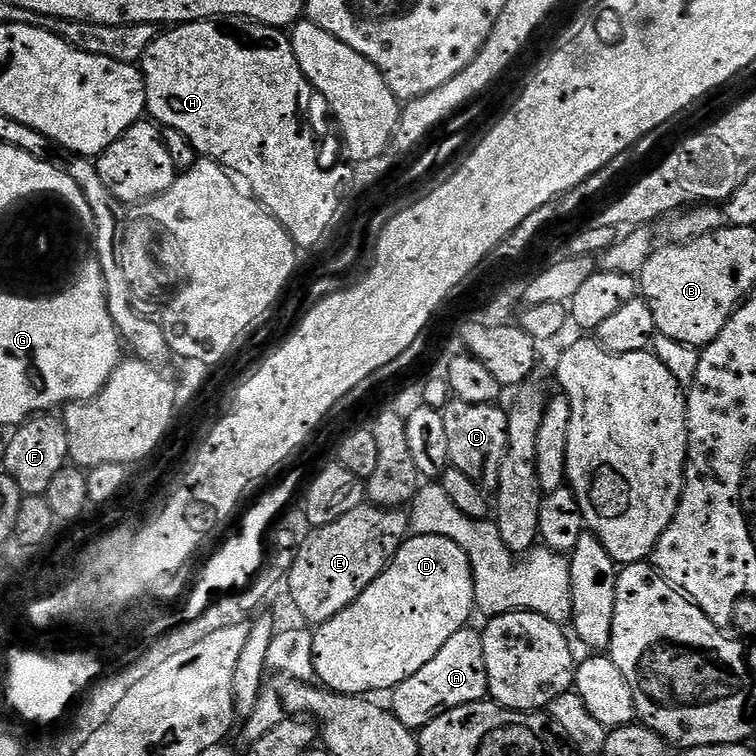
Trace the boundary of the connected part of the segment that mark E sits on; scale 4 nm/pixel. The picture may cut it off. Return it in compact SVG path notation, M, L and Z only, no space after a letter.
M371 502L359 504L338 522L312 528L309 536L299 541L294 566L286 577L286 588L292 591L296 608L312 626L325 624L359 596L384 573L404 541L410 535L407 511L378 508Z

